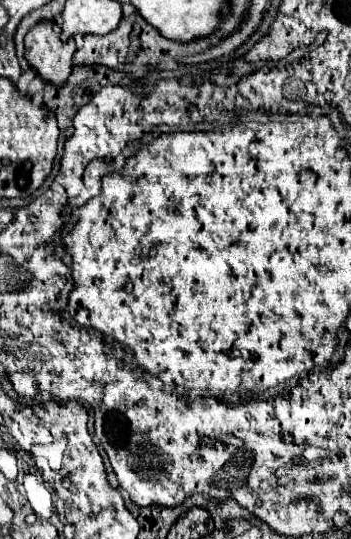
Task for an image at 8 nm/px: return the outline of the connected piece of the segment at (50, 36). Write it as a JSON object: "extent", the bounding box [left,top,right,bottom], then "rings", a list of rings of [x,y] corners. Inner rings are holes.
{"extent":[25,23,75,85],"rings":[[[39,23],[25,37],[25,59],[37,75],[51,85],[65,85],[73,71],[75,41],[61,41],[61,29],[55,23]]]}

